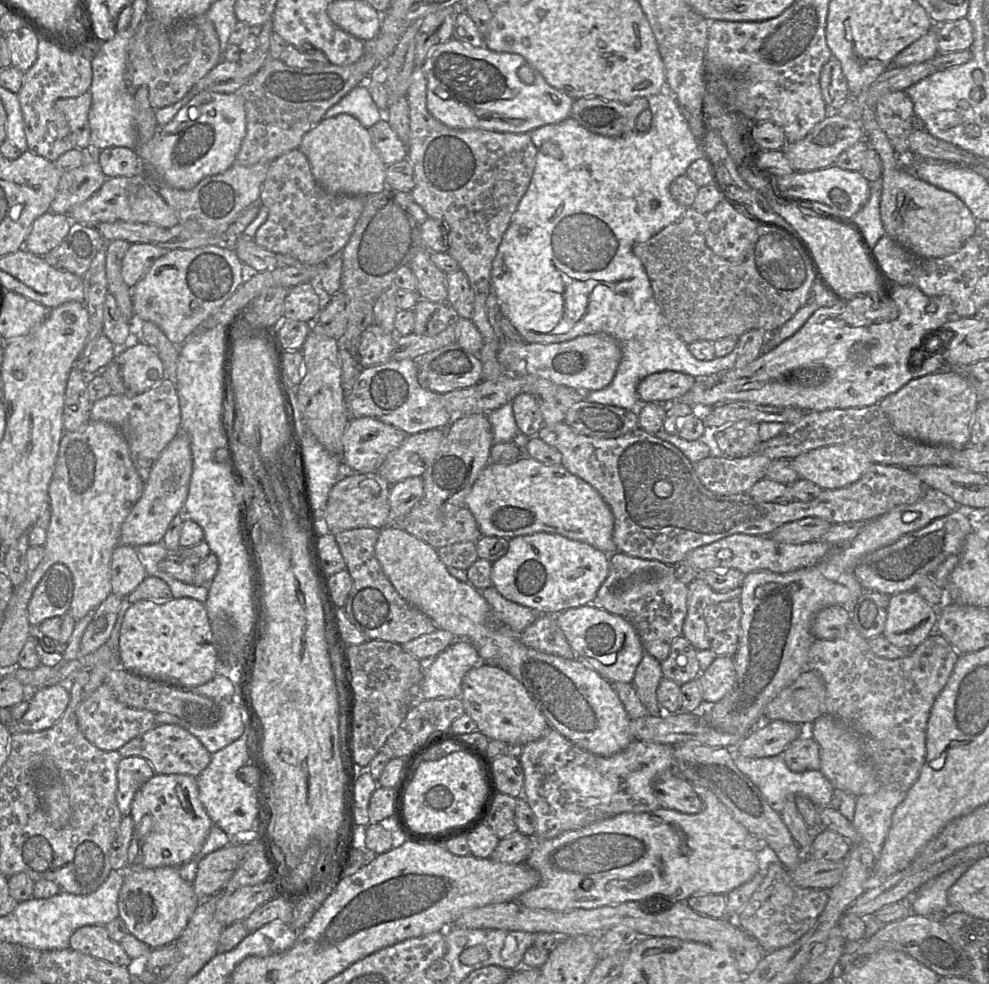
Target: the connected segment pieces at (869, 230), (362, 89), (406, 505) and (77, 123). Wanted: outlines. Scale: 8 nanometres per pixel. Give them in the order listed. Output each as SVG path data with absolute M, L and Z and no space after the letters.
M882 178L872 182L867 202L856 213L853 220L859 225L869 245L876 243L886 235L880 216L880 198L882 192Z
M365 84L357 86L341 98L326 111L322 119L339 114L351 115L367 129L385 118L385 113L376 106Z
M410 477L391 485L389 492L390 525L396 526L398 519L404 517L424 495L423 478Z
M88 92L73 98L61 98L54 102L55 110L67 119L73 134L74 148L86 149L90 145L91 130L88 114L92 104L92 96Z

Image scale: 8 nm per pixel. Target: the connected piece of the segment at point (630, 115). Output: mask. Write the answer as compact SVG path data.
M585 97L573 101L570 117L595 134L622 137L635 130L638 115L648 106L644 97L627 103Z

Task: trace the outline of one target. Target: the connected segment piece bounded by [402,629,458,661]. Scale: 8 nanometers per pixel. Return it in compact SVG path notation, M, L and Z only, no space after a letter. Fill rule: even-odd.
M438 629L404 643L402 648L420 661L430 661L456 640L451 632Z

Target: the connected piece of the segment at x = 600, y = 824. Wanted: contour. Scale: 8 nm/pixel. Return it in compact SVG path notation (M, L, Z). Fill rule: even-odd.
M698 783L691 784L703 802L703 810L697 814L663 807L651 812L622 813L566 831L553 839L535 841L534 849L525 863L538 872L540 880L537 886L523 893L516 901L532 909L566 912L647 898L686 901L694 895L726 895L751 880L759 871L759 862L757 854L744 845L749 832L710 789Z

